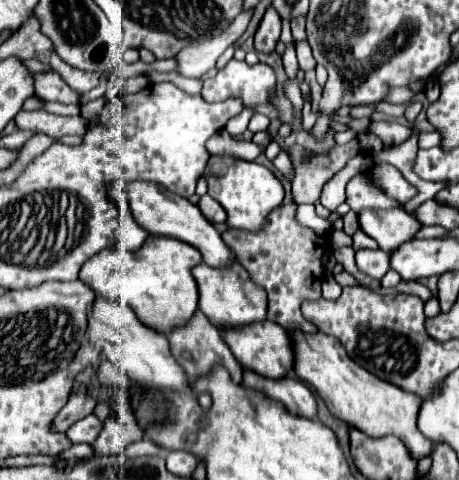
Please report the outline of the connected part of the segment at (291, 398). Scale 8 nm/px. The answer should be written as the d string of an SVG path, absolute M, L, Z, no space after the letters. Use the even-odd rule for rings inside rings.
M242 370L242 384L264 392L266 396L282 402L292 414L302 416L302 418L316 418L316 400L314 394L310 392L310 388L292 378L292 376L284 376L284 378L264 378L252 370Z

